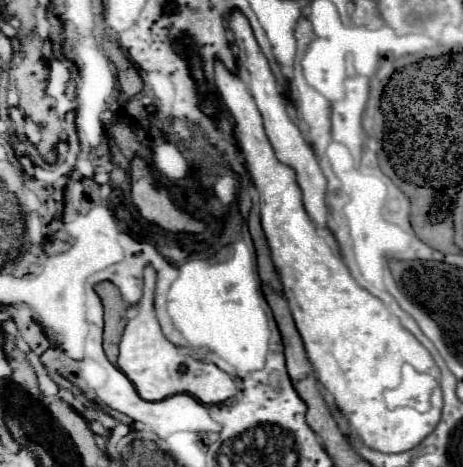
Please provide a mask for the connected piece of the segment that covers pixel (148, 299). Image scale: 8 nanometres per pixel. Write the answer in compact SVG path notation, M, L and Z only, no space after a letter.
M147 267L143 297L139 301L139 313L133 319L129 319L119 343L119 357L117 357L117 367L135 385L139 397L143 397L145 401L161 401L177 393L187 393L203 405L223 403L225 399L233 397L237 393L237 387L225 371L221 371L211 363L197 361L191 355L183 355L173 343L165 339L159 321L155 317L153 291L155 291L155 271Z

